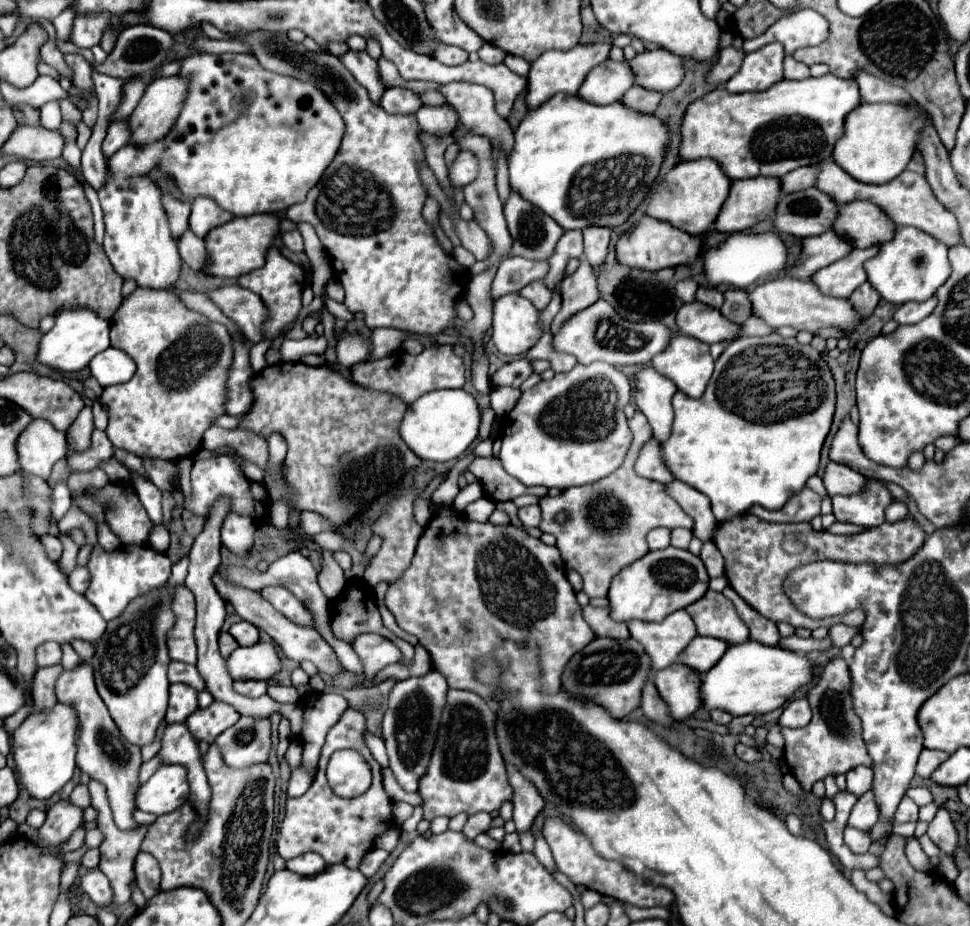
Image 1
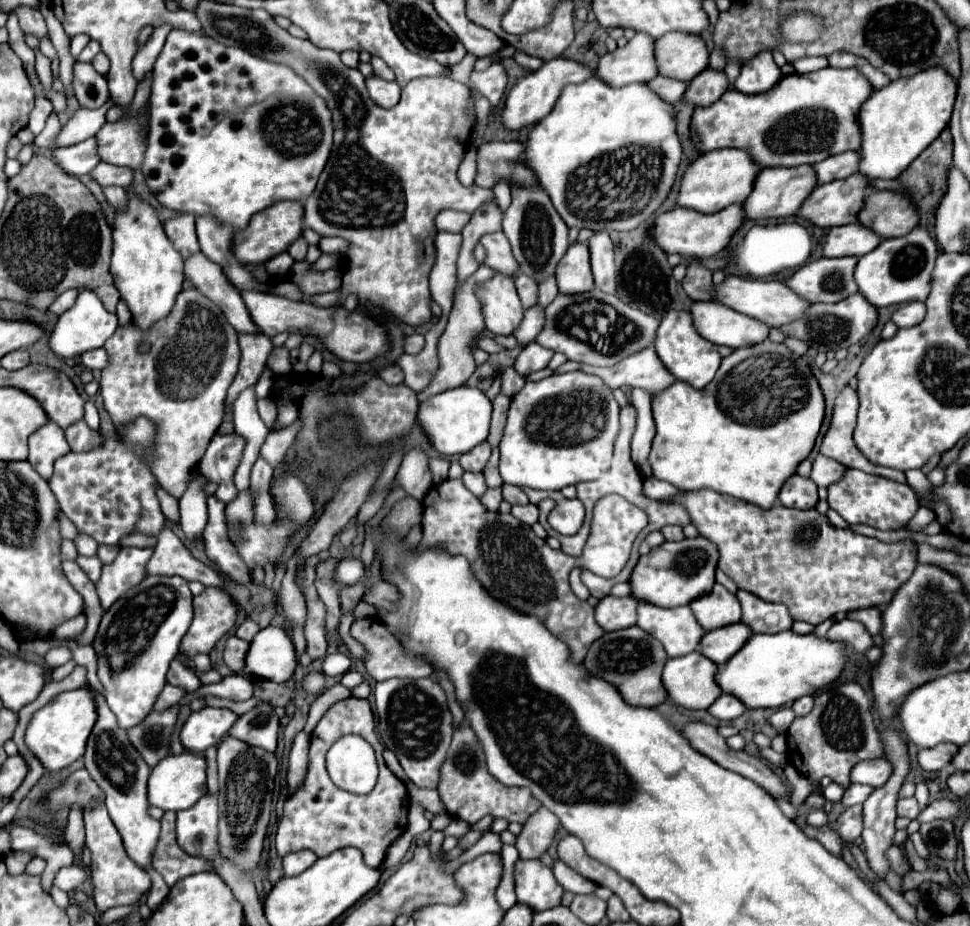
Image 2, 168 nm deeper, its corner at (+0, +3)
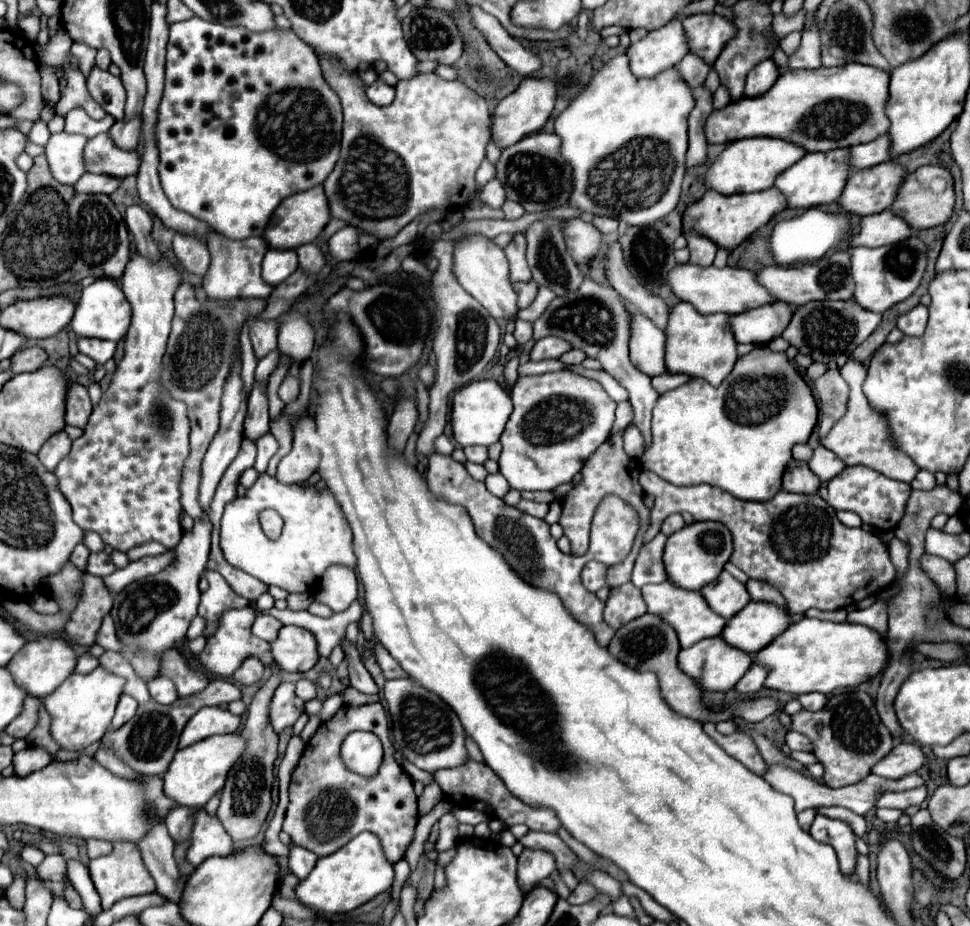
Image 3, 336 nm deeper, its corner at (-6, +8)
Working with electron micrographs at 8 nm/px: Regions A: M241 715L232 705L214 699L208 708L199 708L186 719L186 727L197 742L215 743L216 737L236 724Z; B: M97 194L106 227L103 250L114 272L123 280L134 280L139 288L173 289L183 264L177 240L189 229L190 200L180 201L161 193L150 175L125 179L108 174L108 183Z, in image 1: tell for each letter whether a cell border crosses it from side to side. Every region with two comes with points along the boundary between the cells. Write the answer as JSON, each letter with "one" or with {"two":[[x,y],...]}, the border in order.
{"A":"one","B":{"two":[[164,194],[161,206],[171,235],[176,241]]}}

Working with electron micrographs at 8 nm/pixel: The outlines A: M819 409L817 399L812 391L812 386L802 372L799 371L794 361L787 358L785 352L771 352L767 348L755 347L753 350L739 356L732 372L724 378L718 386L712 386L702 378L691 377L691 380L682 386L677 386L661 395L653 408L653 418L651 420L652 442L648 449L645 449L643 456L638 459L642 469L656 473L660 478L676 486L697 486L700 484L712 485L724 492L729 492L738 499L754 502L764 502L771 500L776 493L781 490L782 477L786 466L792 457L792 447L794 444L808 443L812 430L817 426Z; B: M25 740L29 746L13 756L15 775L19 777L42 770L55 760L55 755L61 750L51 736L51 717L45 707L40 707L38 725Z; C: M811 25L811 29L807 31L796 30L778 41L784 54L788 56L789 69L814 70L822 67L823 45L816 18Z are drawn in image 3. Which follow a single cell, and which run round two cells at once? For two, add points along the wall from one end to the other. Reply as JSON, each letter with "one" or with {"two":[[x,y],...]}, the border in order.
{"A":"one","B":{"two":[[29,745],[41,745],[54,755]]},"C":{"two":[[802,31],[800,35],[801,40],[797,48],[788,56]]}}

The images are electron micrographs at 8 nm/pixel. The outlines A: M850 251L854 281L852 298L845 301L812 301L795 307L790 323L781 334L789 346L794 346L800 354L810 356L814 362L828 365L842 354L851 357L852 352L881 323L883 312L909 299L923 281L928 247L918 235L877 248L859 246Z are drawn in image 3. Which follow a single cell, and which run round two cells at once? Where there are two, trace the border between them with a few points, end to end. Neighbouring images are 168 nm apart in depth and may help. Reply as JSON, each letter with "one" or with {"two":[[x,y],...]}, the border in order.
{"A":{"two":[[851,299],[861,307],[870,311],[876,311],[881,315]]}}

